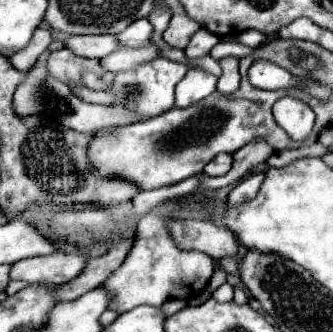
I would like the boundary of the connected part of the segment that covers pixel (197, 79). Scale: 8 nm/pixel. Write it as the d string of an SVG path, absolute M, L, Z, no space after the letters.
M189 68L186 76L177 84L177 98L175 106L185 108L193 102L199 102L207 98L211 92L215 92L217 78L211 72L205 72L203 68Z

